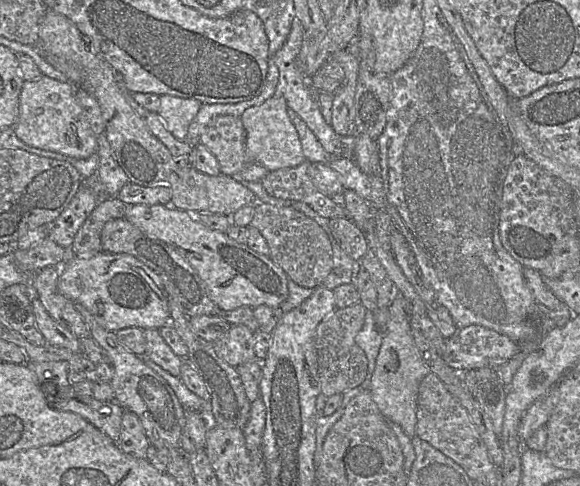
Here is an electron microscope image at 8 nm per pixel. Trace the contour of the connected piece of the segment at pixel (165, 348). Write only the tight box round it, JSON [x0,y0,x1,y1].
[145,329,183,377]

